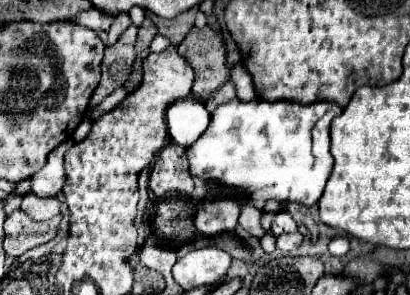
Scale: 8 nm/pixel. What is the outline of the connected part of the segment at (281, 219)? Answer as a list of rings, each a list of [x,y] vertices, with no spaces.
[[[282,210],[282,212],[276,214],[270,232],[272,232],[274,236],[278,236],[278,234],[282,234],[282,232],[296,232],[296,230],[298,230],[298,226],[296,226],[296,222],[292,220],[292,216],[290,216],[286,210]]]

